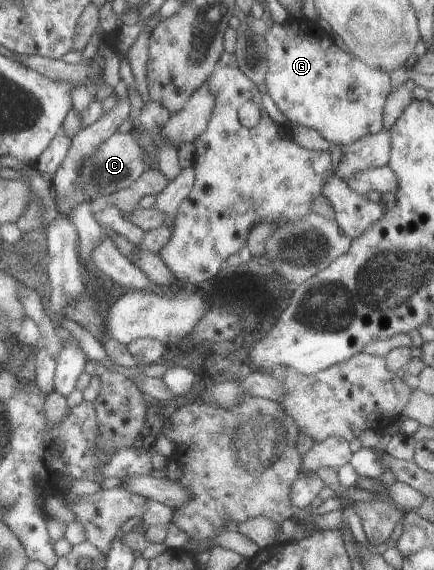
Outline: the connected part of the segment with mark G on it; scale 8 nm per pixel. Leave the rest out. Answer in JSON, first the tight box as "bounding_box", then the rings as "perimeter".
{"bounding_box":[262,16,391,147],"perimeter":[[[288,16],[285,22],[282,24],[274,23],[274,25],[264,33],[262,49],[266,52],[266,71],[264,71],[264,79],[262,79],[262,83],[266,85],[266,89],[268,89],[267,93],[270,95],[270,98],[272,98],[272,101],[274,101],[282,114],[288,118],[291,126],[301,125],[308,127],[308,129],[313,129],[329,143],[334,143],[341,147],[350,146],[352,143],[364,139],[366,135],[374,135],[374,133],[378,134],[383,129],[384,105],[387,97],[391,93],[390,75],[388,75],[386,71],[380,71],[378,67],[370,67],[370,65],[366,65],[362,59],[358,59],[358,57],[346,53],[344,49],[340,49],[340,47],[332,41],[330,31],[322,23],[316,23],[311,20],[309,21],[304,17],[294,18],[293,16]]]}

